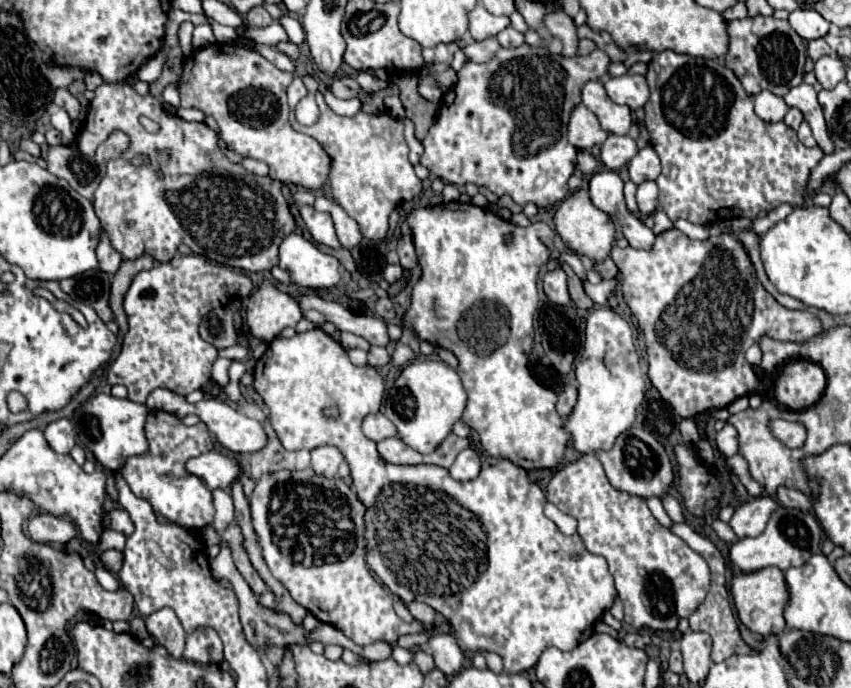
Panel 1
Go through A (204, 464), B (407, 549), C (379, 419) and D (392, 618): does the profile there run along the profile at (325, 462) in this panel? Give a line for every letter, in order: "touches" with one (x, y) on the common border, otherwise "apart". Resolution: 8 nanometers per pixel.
A: apart
B: touches (331, 445)
C: apart
D: touches (321, 474)

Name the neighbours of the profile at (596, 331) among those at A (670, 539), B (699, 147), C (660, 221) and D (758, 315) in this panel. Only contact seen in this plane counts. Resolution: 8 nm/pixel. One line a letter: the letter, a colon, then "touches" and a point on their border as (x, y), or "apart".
A: touches (589, 453)
B: apart
C: apart
D: touches (647, 377)

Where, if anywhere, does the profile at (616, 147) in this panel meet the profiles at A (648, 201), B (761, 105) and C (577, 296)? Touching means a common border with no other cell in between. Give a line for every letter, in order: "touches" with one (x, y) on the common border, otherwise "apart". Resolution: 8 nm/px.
A: apart
B: apart
C: apart

